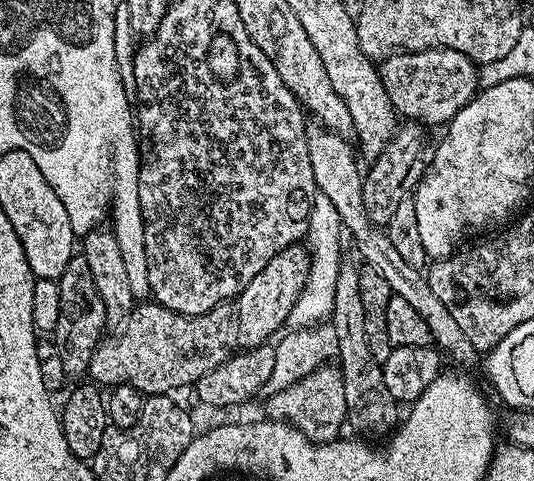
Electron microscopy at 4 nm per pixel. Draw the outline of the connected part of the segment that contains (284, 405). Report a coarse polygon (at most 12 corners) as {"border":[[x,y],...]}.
{"border":[[337,367],[269,393],[265,415],[315,444],[339,439],[347,423]]}

